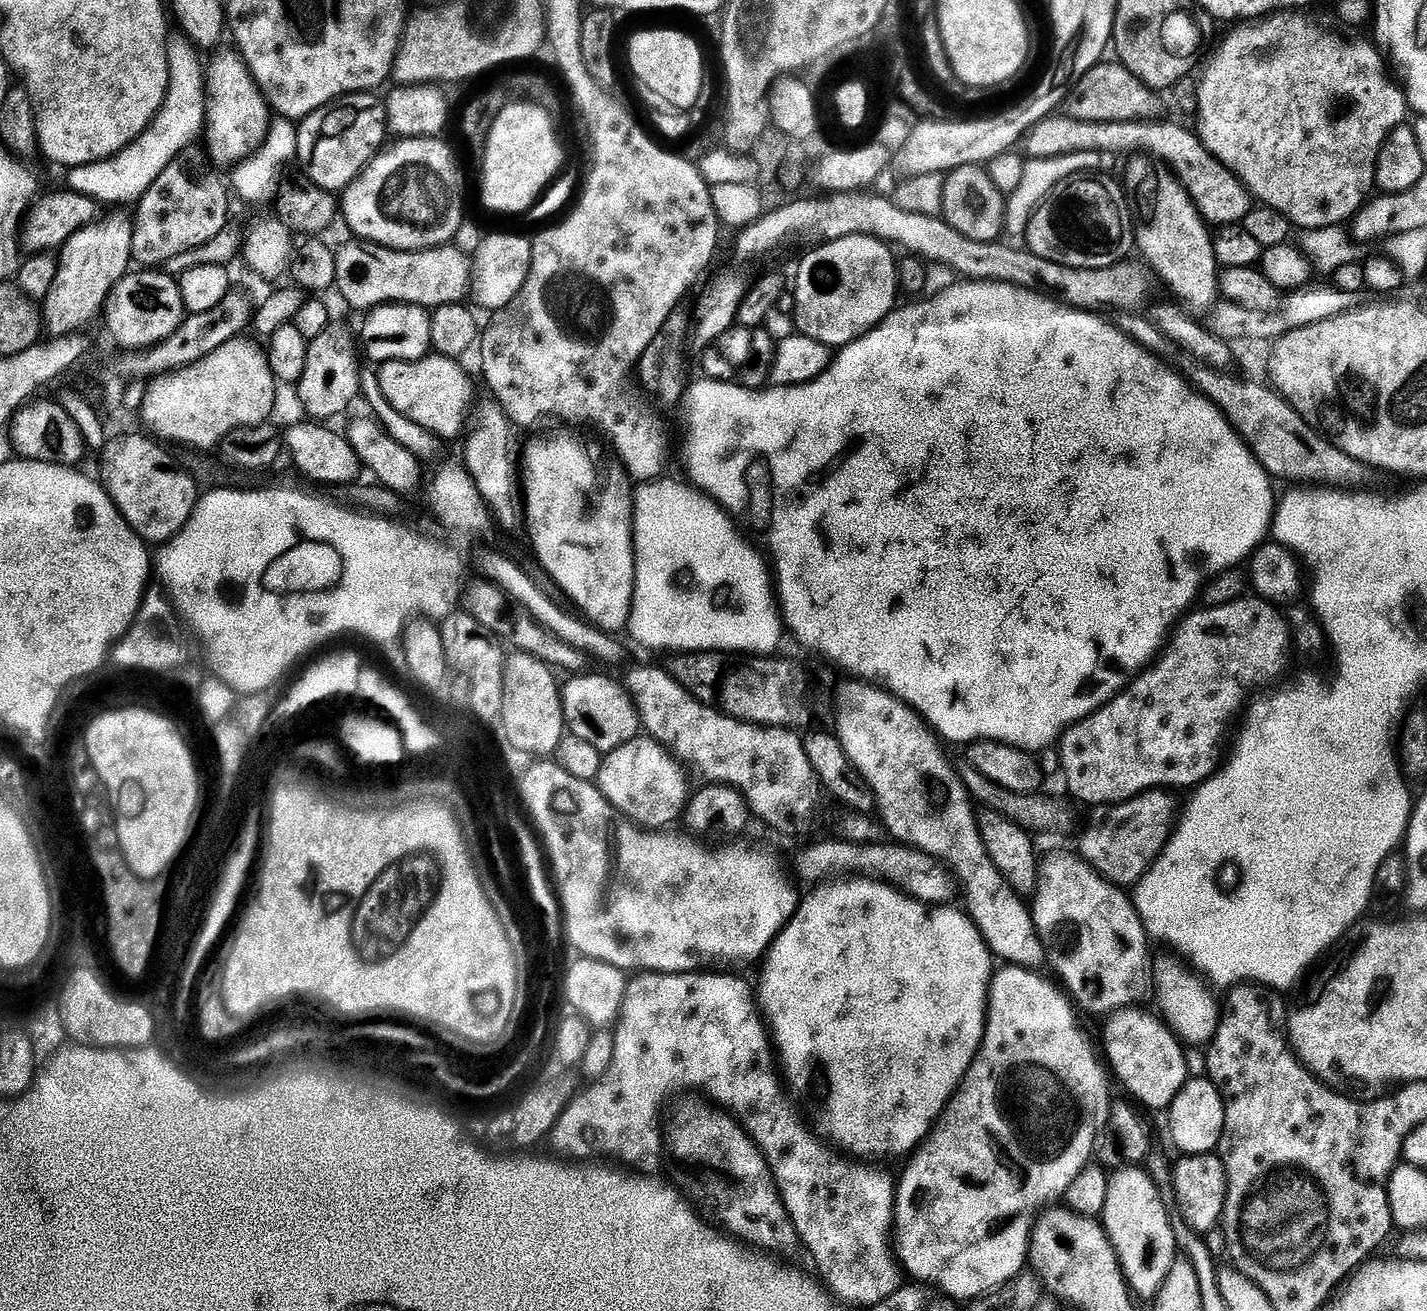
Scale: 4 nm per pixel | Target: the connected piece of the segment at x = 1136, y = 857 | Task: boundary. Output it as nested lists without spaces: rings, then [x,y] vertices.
[[[1164,790],[1143,792],[1125,804],[1109,807],[1108,817],[1101,828],[1088,828],[1081,834],[1078,849],[1080,859],[1085,860],[1097,875],[1121,890],[1139,885],[1173,833],[1178,806],[1176,808],[1175,802],[1168,796],[1171,795]]]

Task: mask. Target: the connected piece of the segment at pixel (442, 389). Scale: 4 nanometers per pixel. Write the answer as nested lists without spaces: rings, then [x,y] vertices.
[[[435,354],[420,360],[391,360],[389,364],[379,365],[378,368],[382,394],[394,410],[410,421],[445,441],[452,440],[460,431],[465,431],[466,419],[474,402],[472,384],[467,374],[456,364],[459,363],[453,357]]]

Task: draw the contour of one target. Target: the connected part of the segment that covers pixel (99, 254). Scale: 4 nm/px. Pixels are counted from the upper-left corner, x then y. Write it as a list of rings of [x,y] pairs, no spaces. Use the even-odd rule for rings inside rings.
[[[127,223],[102,226],[89,225],[74,234],[58,256],[52,289],[42,300],[42,323],[56,336],[79,333],[96,315],[105,311],[108,296],[116,283],[129,275],[132,259],[132,230]]]

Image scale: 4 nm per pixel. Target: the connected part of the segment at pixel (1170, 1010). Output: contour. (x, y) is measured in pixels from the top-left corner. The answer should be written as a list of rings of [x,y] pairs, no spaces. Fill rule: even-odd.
[[[1168,954],[1155,961],[1153,967],[1156,994],[1160,996],[1163,1019],[1183,1043],[1209,1043],[1216,1035],[1219,1026],[1223,998],[1233,989],[1232,984],[1216,980],[1198,964],[1190,962],[1178,954]],[[1221,1000],[1221,1004],[1220,1004]]]

